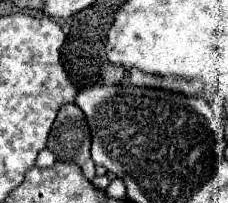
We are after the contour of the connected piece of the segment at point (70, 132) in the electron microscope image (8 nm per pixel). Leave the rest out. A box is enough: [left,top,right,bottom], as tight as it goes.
[48,103,96,181]

